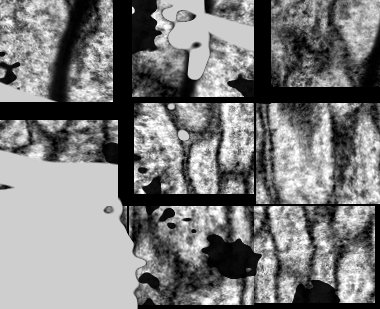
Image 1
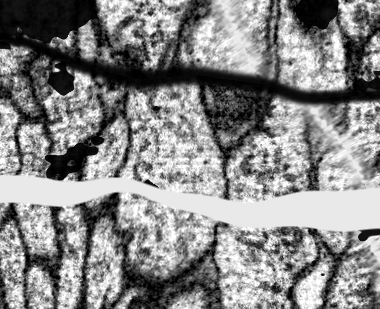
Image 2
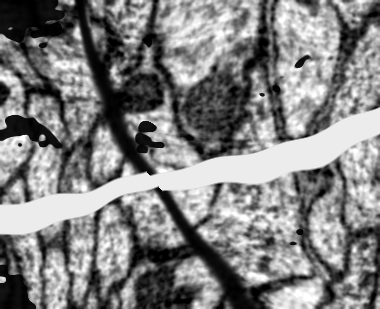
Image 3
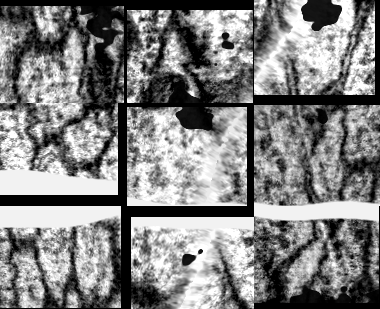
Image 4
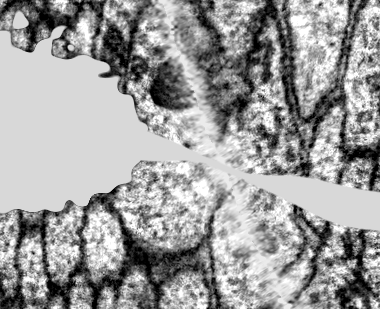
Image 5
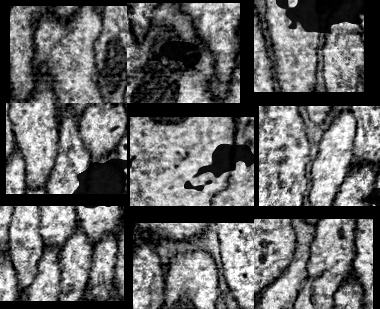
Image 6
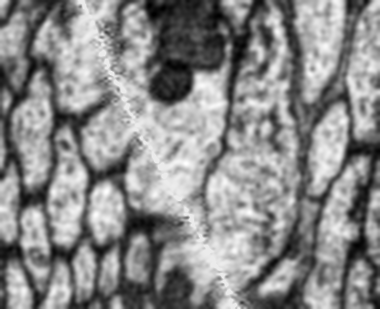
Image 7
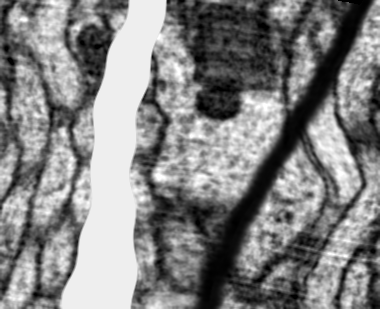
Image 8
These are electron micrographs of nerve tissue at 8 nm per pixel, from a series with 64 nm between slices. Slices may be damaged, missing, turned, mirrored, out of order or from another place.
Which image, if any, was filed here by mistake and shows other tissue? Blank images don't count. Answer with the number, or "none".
none

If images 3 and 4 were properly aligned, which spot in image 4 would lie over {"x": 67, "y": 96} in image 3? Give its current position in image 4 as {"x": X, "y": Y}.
{"x": 35, "y": 116}

